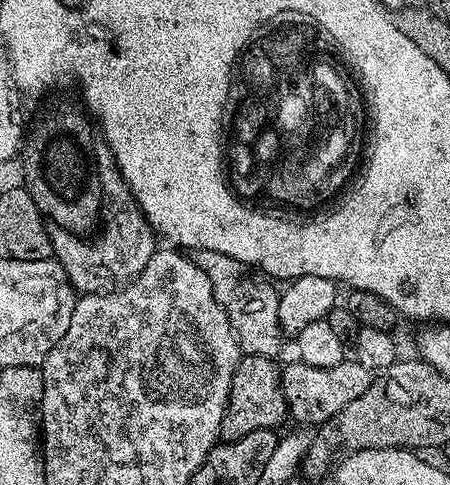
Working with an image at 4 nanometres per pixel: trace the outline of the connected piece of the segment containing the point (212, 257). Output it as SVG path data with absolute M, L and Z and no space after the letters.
M195 250L192 258L196 266L204 269L208 281L212 281L212 291L216 301L224 309L234 330L234 336L238 339L239 352L242 355L259 355L260 357L277 356L276 353L281 349L282 340L284 340L282 327L278 323L279 288L255 268L236 261L224 253Z

